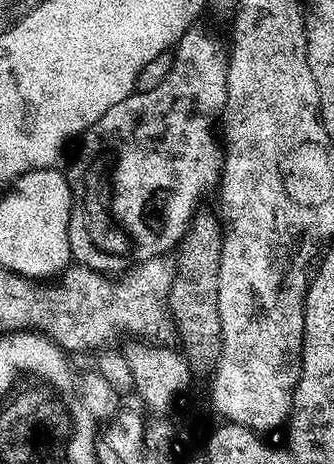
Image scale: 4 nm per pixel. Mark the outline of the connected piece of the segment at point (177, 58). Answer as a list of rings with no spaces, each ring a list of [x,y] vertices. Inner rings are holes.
[[[193,26],[180,36],[178,43],[174,45],[172,52],[172,65],[170,74],[162,78],[159,86],[154,86],[154,90],[145,92],[133,91],[131,96],[127,96],[122,102],[110,106],[102,118],[98,118],[96,124],[90,125],[79,137],[80,149],[76,152],[76,157],[72,160],[72,165],[66,168],[70,194],[72,195],[72,209],[70,210],[70,250],[72,259],[79,267],[89,268],[95,272],[105,274],[124,274],[136,267],[137,264],[144,263],[145,260],[155,256],[163,256],[171,253],[176,245],[179,245],[180,239],[188,232],[188,227],[192,224],[192,218],[201,207],[200,199],[208,191],[215,189],[220,182],[220,171],[224,165],[224,149],[221,141],[212,133],[212,127],[217,127],[221,119],[224,103],[228,97],[228,54],[229,49],[220,40],[215,40],[206,29],[201,26]]]

